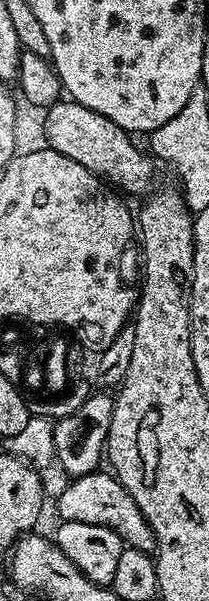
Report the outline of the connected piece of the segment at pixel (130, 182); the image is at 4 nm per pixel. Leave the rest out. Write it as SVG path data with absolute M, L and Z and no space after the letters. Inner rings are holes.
M67 98L54 102L45 114L46 143L50 149L75 160L97 177L110 183L115 182L127 192L139 194L148 188L153 178L150 157L131 142L132 137L128 131L119 128L114 121L100 116L93 109Z

